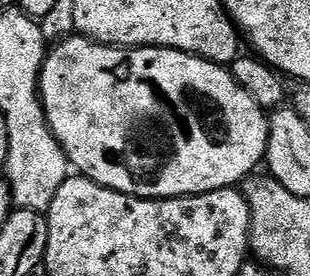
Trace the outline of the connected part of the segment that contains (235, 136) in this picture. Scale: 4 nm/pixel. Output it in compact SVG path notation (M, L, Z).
M75 37L76 39L64 39L56 48L47 52L44 60L44 68L40 74L40 100L44 103L44 112L48 118L48 124L52 130L52 136L60 142L62 149L68 155L69 164L73 168L76 167L81 176L85 179L92 179L98 185L108 187L112 191L121 191L123 195L135 195L137 199L187 199L189 195L201 195L202 193L210 193L217 191L223 187L236 187L243 184L245 180L253 174L252 171L256 166L265 162L264 154L266 153L266 145L268 144L268 121L269 116L260 108L258 101L254 101L254 97L250 97L250 93L246 93L246 89L239 81L234 78L231 70L227 66L219 63L212 63L208 59L200 59L197 55L187 55L184 51L175 51L169 47L137 47L135 49L125 49L123 47L106 47L103 43L93 43L90 39L83 37Z

